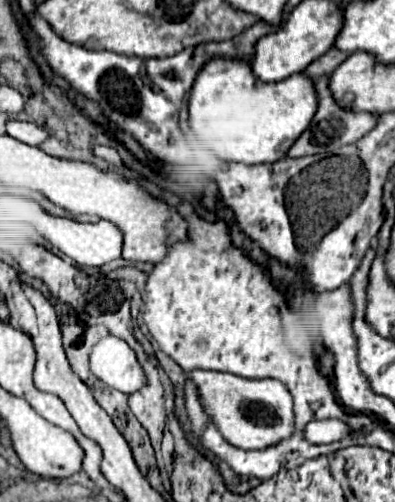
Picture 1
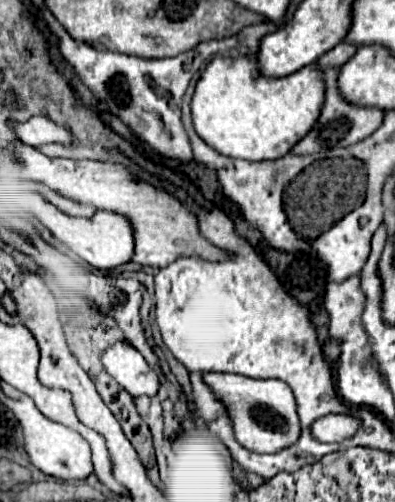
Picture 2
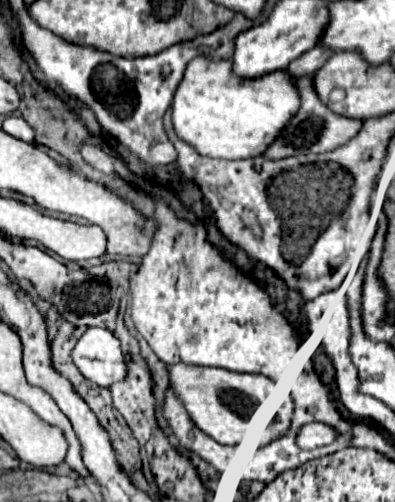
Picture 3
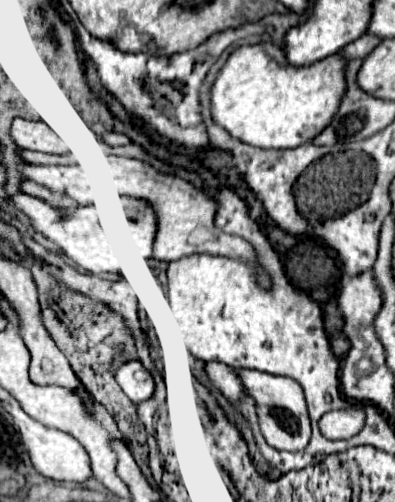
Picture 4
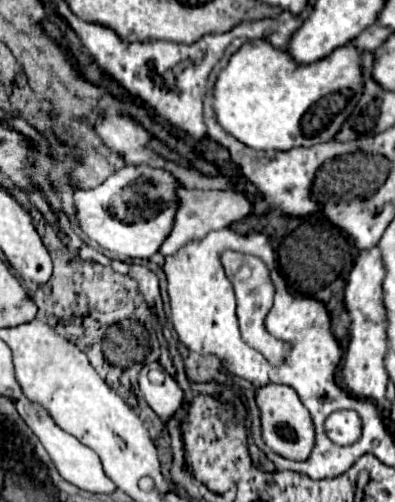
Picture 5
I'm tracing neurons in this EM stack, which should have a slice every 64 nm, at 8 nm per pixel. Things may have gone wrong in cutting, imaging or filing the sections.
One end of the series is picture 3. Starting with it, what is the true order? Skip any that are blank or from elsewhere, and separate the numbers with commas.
3, 1, 2, 4, 5

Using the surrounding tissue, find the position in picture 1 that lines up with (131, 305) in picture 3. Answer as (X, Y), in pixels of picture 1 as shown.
(137, 308)

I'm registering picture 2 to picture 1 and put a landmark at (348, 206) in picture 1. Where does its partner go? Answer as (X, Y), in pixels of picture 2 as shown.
(343, 211)

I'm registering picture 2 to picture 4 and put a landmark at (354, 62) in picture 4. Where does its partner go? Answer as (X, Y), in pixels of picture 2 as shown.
(343, 65)

